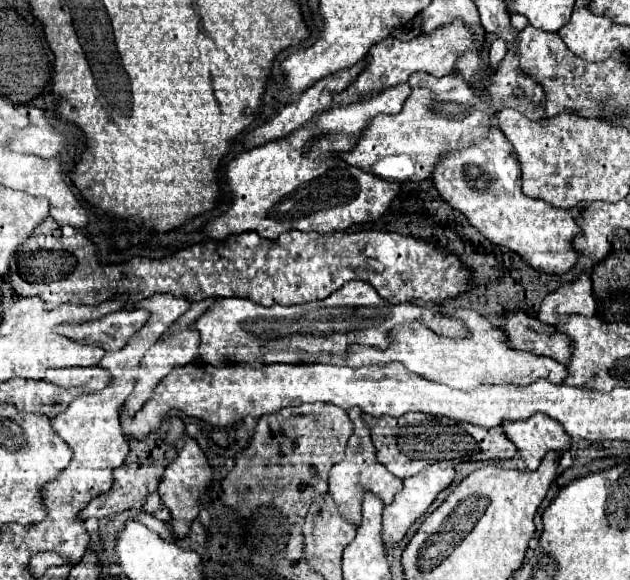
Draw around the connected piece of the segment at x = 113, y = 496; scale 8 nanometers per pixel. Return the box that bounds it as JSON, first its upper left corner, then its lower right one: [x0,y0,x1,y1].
[81,461,169,519]

